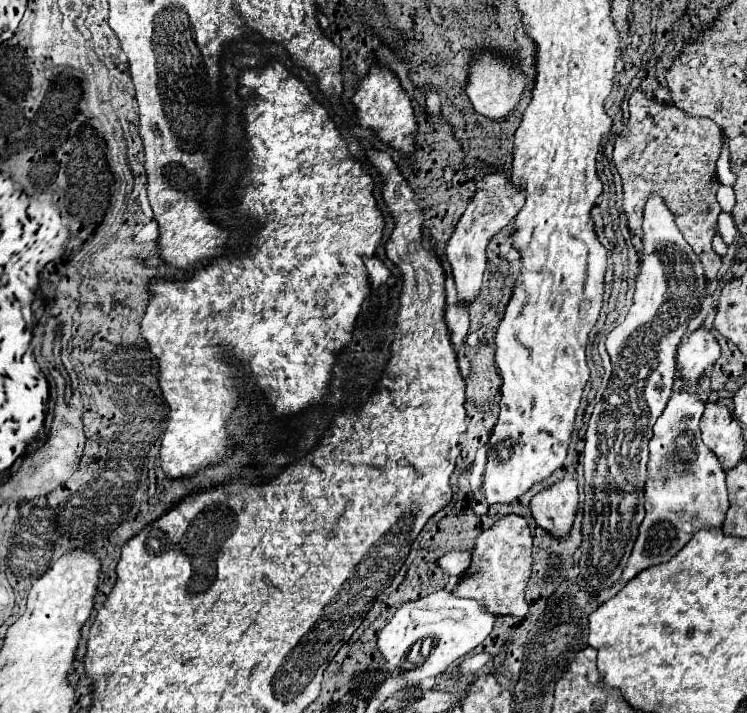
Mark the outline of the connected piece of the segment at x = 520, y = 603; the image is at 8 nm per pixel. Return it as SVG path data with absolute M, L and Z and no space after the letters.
M503 515L497 523L485 529L471 549L471 565L451 589L455 597L471 597L483 603L485 611L493 615L525 615L527 603L523 599L525 585L531 577L531 531L527 519L521 515Z

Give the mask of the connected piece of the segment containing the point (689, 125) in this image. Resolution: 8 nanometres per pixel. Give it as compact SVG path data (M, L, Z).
M635 91L629 99L629 123L615 139L613 161L623 181L623 211L629 217L631 233L641 237L643 209L651 195L659 195L667 209L675 215L675 223L685 241L701 257L707 281L715 281L723 257L711 247L721 213L717 203L717 159L723 149L723 131L705 117L689 117L677 107L667 107Z

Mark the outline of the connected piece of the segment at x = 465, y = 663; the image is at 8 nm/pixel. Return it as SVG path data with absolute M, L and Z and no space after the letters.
M489 653L471 655L471 657L467 657L467 659L463 659L463 661L459 663L459 671L461 671L461 673L475 673L475 671L479 671L489 659L493 659L493 655L489 655Z

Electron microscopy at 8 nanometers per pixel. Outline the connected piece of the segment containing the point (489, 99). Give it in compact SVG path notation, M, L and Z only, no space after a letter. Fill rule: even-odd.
M481 53L469 69L467 95L469 95L475 111L485 117L505 119L517 107L523 89L525 89L525 75L521 75L521 71L513 69L509 59L497 59L491 53Z

